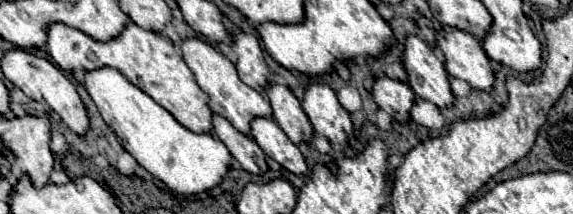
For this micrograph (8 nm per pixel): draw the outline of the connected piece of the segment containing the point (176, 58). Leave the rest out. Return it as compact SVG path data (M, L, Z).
M52 23L48 29L46 51L52 61L64 71L92 71L100 67L118 69L132 85L148 93L158 105L174 115L174 119L194 133L210 133L212 131L212 109L208 107L206 93L198 87L194 73L182 59L182 53L174 43L158 33L146 31L136 23L128 23L120 37L100 43L90 39L78 29L72 29L64 23Z

